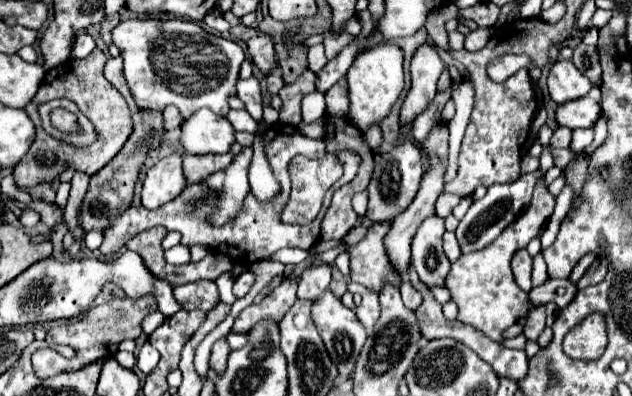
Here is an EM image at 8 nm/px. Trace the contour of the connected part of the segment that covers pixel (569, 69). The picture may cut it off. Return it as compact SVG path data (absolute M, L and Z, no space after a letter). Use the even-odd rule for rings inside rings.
M558 60L552 64L548 74L548 92L556 104L576 100L588 94L590 88L590 80L584 78L584 74L580 74L570 60Z

